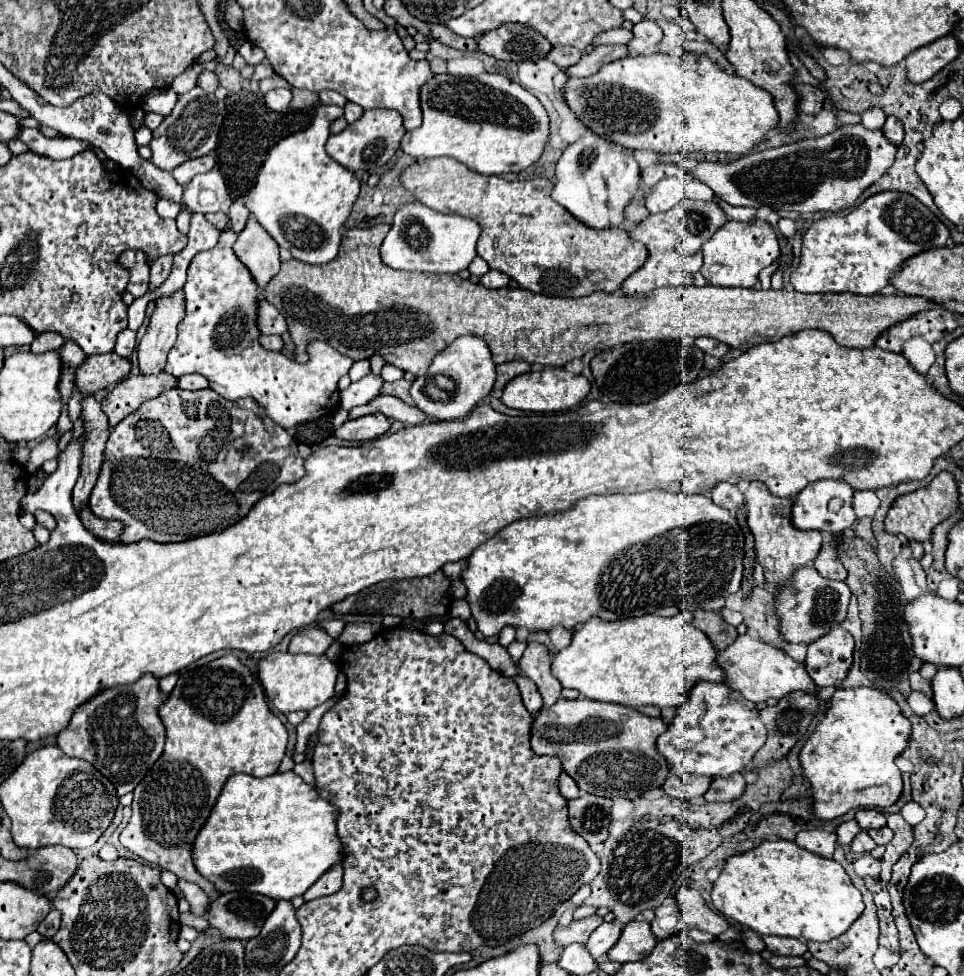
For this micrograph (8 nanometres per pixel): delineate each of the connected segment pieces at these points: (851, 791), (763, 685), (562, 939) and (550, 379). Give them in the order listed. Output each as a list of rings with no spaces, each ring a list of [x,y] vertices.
[[[850,688],[836,690],[832,706],[824,720],[816,726],[814,734],[800,750],[800,766],[804,778],[812,786],[812,812],[820,820],[834,820],[844,816],[852,808],[884,808],[898,800],[902,792],[902,776],[894,758],[908,746],[910,720],[900,712],[898,704],[874,688]]]
[[[748,634],[738,636],[728,648],[718,652],[718,664],[726,670],[728,686],[732,690],[738,690],[740,694],[744,694],[744,698],[752,702],[766,702],[768,698],[784,696],[784,692],[792,690],[806,690],[806,692],[818,690],[810,680],[808,672],[804,670],[804,664],[798,664],[784,650],[766,646],[762,640],[750,638]]]
[[[594,914],[594,916],[590,916],[590,918],[574,920],[574,922],[572,922],[570,926],[566,926],[566,928],[556,926],[556,932],[554,932],[556,942],[560,942],[562,948],[568,946],[568,944],[572,944],[572,942],[586,942],[588,936],[590,936],[590,932],[592,932],[594,928],[598,928],[602,922],[604,922],[602,916]]]
[[[544,368],[540,372],[526,372],[510,380],[504,388],[502,402],[516,410],[526,412],[562,412],[578,406],[590,392],[590,382],[582,374],[572,374],[566,368]]]

